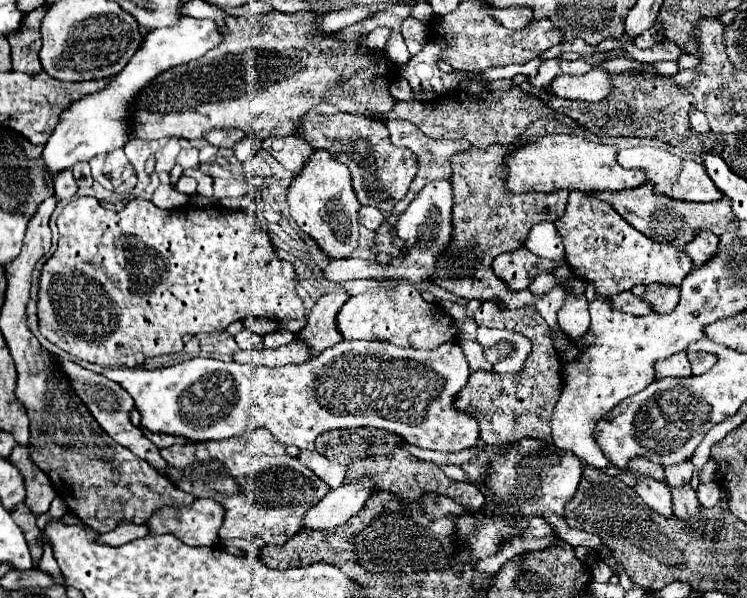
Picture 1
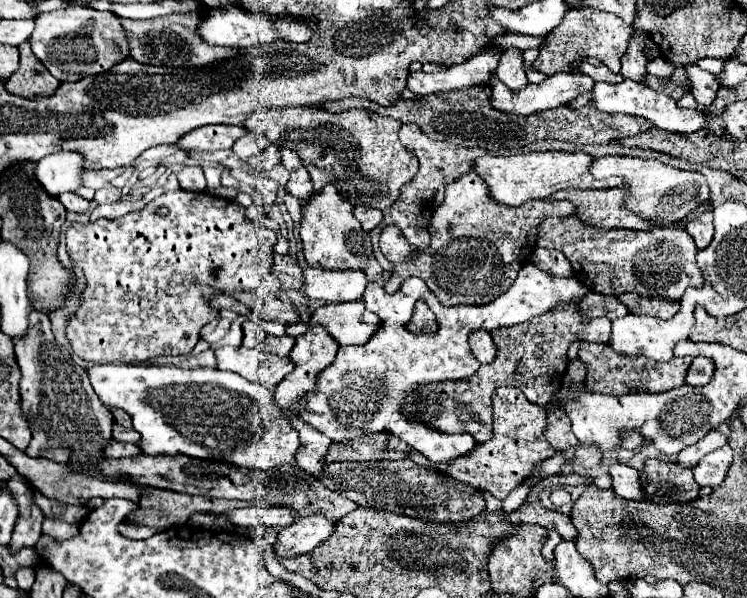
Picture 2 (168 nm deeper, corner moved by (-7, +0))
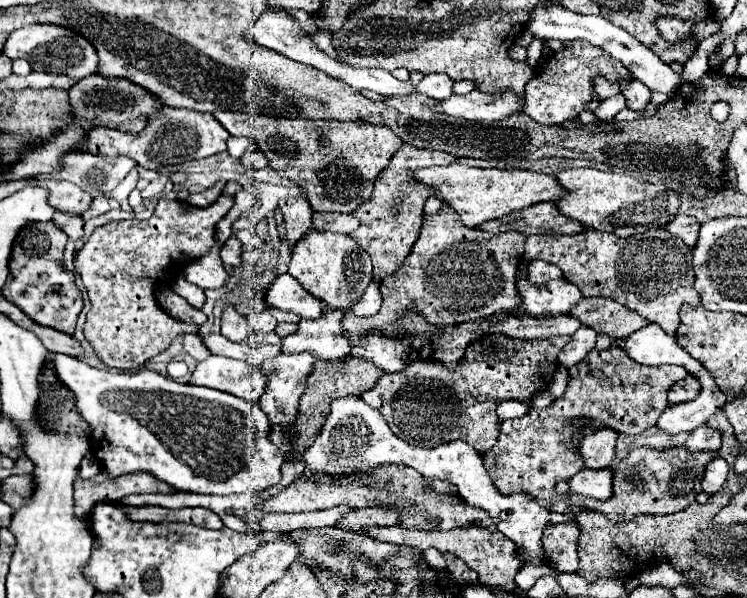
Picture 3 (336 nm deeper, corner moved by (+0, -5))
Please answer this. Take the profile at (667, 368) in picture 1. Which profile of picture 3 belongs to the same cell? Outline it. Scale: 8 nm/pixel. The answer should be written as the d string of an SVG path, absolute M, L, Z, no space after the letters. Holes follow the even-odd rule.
M610 346L608 350L596 350L594 348L592 352L588 352L588 356L582 362L572 366L568 370L568 374L570 374L568 390L564 392L562 398L558 398L548 408L542 408L542 410L534 408L534 410L530 410L528 414L524 414L520 418L502 420L496 444L488 452L482 454L484 466L490 474L490 480L502 496L510 496L510 494L516 494L516 492L528 492L534 498L554 500L556 482L570 480L576 472L580 472L584 468L578 450L572 450L572 432L574 430L584 432L584 428L588 426L588 430L616 428L618 432L638 434L638 432L654 426L658 416L668 406L670 386L676 384L678 380L682 380L688 372L686 372L686 368L680 368L680 366L642 366L642 364L634 362L622 348ZM576 416L590 416L592 422L590 424L578 424L574 420Z

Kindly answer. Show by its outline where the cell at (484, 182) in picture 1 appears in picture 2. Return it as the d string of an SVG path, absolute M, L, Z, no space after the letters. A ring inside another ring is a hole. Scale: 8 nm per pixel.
M469 171L447 185L445 201L429 223L431 243L427 249L417 251L393 225L381 231L379 247L393 263L389 291L397 291L407 277L421 277L439 303L447 307L487 305L513 285L519 269L535 251L539 223L553 215L569 217L573 211L575 205L567 201L527 201L519 207L497 207L487 199L487 185L475 171Z

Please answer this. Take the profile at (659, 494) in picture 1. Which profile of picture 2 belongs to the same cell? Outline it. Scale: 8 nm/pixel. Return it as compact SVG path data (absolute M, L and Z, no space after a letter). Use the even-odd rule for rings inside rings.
M613 463L609 469L611 481L613 481L613 491L623 497L623 499L637 499L643 501L643 487L639 487L639 471L623 465L623 463Z

